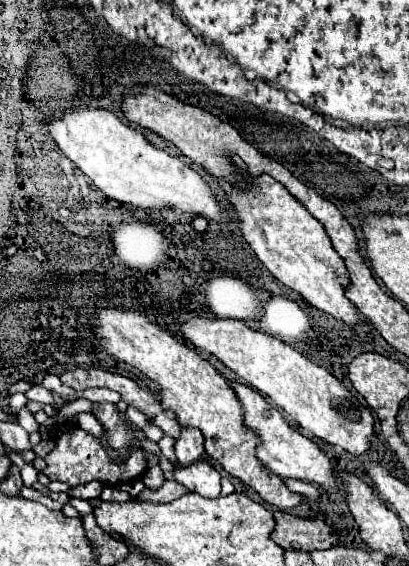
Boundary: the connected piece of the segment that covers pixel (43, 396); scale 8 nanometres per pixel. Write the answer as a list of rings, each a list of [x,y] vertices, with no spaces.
[[[33,384],[31,388],[25,392],[25,395],[29,401],[36,401],[43,403],[44,405],[51,405],[55,409],[55,403],[51,393],[42,387],[41,384]]]

